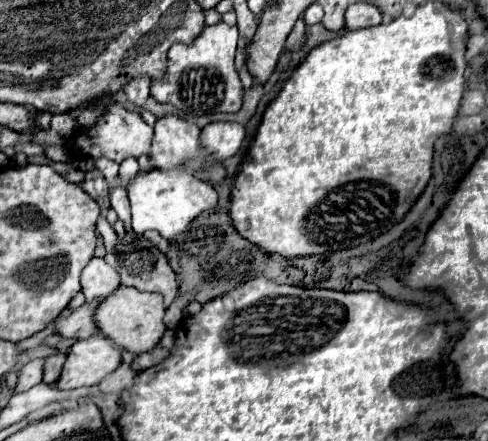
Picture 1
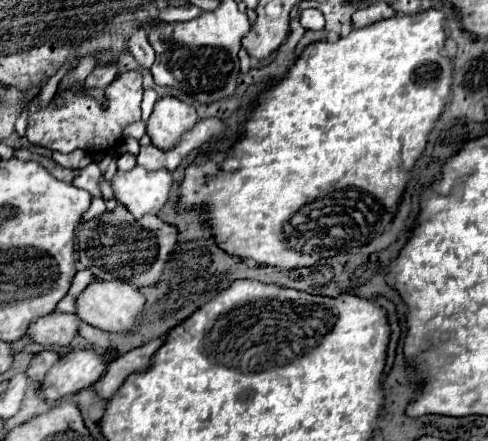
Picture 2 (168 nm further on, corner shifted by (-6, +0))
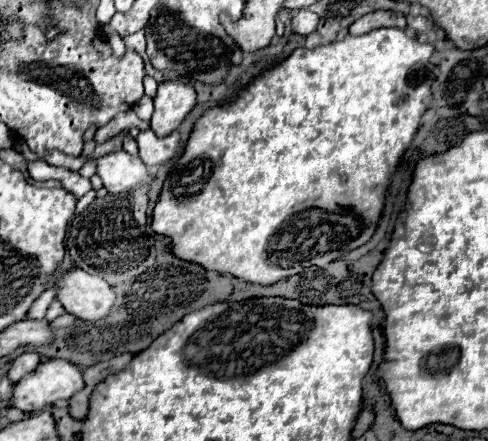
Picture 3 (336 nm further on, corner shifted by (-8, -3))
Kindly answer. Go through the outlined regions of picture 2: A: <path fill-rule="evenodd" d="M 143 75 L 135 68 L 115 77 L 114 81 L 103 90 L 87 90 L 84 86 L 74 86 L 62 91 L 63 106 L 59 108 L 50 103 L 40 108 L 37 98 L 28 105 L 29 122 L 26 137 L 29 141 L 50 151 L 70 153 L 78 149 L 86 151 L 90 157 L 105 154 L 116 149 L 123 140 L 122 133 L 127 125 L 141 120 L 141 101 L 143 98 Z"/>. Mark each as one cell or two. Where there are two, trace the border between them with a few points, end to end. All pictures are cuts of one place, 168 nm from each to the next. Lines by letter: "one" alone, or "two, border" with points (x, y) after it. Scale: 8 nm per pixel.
A: one

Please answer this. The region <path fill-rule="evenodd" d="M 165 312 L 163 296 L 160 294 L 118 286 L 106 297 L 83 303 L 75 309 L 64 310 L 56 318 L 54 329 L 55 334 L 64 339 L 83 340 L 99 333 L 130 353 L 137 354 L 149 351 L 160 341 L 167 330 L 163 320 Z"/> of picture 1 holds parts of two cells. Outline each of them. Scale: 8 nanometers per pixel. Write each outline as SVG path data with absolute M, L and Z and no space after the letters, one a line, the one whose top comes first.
M118 286L109 295L102 297L93 312L93 324L97 332L118 346L137 354L149 351L160 341L167 328L164 322L163 296L154 292L139 291L133 287Z
M101 298L93 302L86 302L75 309L64 310L54 323L55 334L64 339L83 340L97 334L97 327L93 324L93 312Z

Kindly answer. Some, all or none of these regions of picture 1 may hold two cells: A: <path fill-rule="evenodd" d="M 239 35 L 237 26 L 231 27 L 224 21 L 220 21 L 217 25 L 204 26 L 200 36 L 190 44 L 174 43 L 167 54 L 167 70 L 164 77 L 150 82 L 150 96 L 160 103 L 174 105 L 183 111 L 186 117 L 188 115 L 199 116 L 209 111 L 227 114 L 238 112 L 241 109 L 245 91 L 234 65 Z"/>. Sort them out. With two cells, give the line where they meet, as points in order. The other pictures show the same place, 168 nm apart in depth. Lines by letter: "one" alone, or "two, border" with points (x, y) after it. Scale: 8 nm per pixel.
A: one

